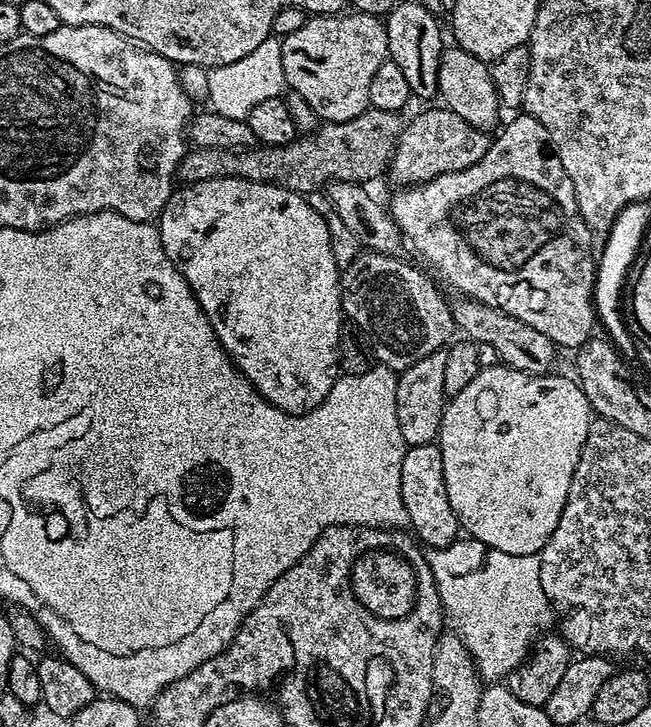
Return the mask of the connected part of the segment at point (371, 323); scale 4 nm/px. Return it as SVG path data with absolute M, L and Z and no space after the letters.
M364 250L354 258L354 262L346 265L340 274L341 313L347 319L349 316L352 319L349 321L366 337L371 355L383 367L391 368L397 374L414 366L414 362L422 362L426 354L441 351L453 339L452 332L457 331L452 317L452 304L444 301L443 294L436 289L437 281L423 267L420 268L407 264L400 256L387 256L381 252Z

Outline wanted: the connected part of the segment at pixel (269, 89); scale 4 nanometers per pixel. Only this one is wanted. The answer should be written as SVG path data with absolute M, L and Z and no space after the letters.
M269 38L258 42L255 50L250 50L246 58L238 58L238 62L230 62L226 66L207 69L208 94L211 111L226 114L231 120L247 120L250 110L261 102L280 96L285 91L284 71L282 70L282 46L280 40Z

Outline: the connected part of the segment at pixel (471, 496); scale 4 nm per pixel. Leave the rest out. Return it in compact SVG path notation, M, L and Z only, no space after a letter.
M497 366L481 368L480 373L457 396L451 397L444 405L444 417L440 427L438 443L442 450L442 474L446 474L446 494L450 494L450 506L454 506L454 514L458 518L461 529L471 539L482 542L487 548L502 550L502 554L515 556L534 556L546 546L550 534L554 534L554 526L558 526L558 518L562 518L562 510L566 506L566 498L570 494L570 482L574 478L574 470L578 466L578 458L582 454L582 446L586 442L586 434L590 430L594 413L586 394L579 383L571 375L556 376L545 374L532 376L522 370L514 370Z

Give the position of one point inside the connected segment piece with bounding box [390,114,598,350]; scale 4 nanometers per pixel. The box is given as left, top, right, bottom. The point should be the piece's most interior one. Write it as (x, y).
(506, 232)

